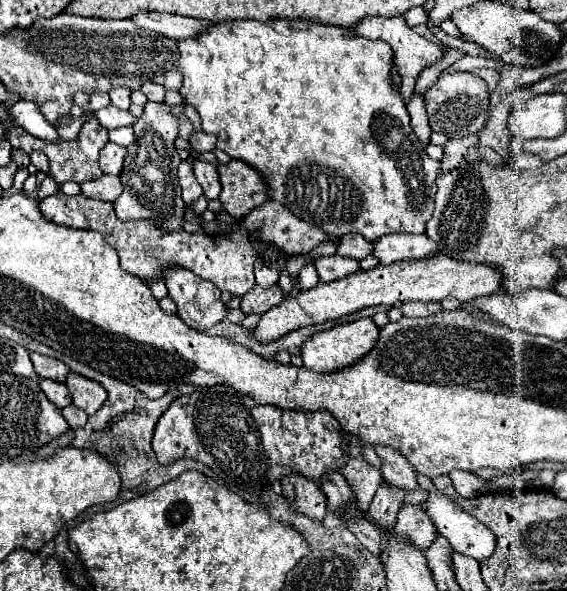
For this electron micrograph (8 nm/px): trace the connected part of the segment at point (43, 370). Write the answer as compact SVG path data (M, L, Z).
M31 352L31 362L33 362L35 372L37 372L39 378L49 378L49 380L55 380L55 382L65 382L65 378L69 374L69 368L61 360L57 360L57 358L49 358L49 356Z

